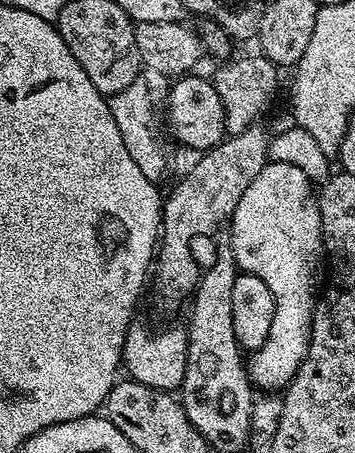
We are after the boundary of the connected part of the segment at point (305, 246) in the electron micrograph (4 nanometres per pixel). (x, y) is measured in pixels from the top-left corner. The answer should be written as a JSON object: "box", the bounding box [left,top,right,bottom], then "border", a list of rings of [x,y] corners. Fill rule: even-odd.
{"box":[231,161,323,391],"border":[[[269,161],[263,171],[259,171],[259,175],[251,179],[251,187],[243,191],[243,199],[239,199],[239,207],[235,207],[231,218],[233,258],[237,260],[238,270],[263,279],[263,283],[271,287],[271,295],[275,299],[275,319],[271,319],[271,335],[267,335],[267,343],[263,343],[263,347],[252,350],[247,357],[249,380],[261,391],[284,390],[297,374],[297,368],[301,366],[301,360],[309,346],[313,307],[319,296],[317,260],[322,260],[323,257],[317,198],[314,182],[309,181],[307,175],[299,171],[299,167],[291,167],[291,163]]]}

